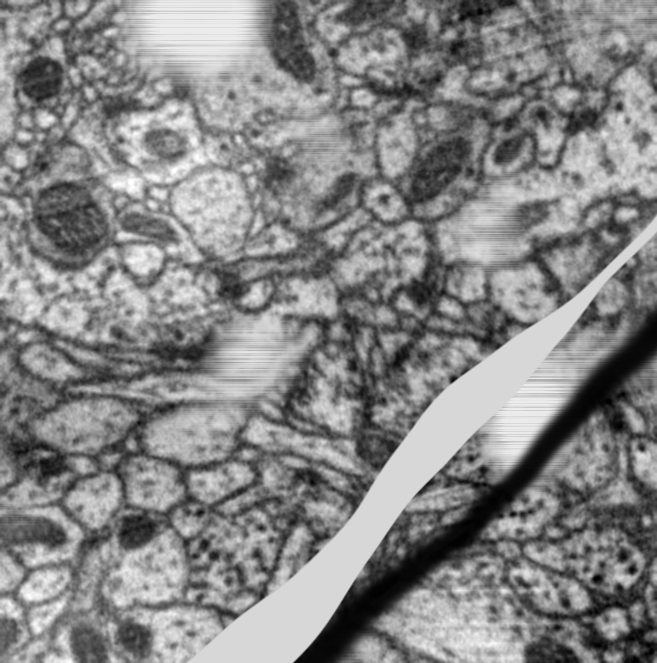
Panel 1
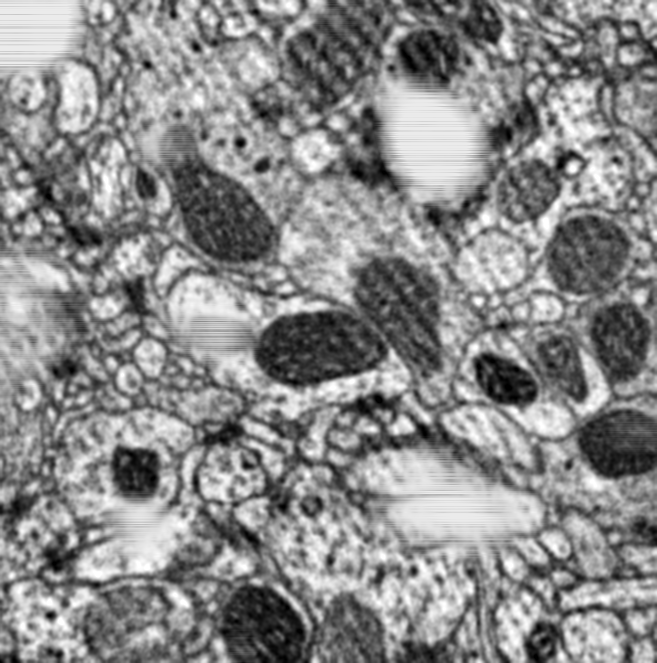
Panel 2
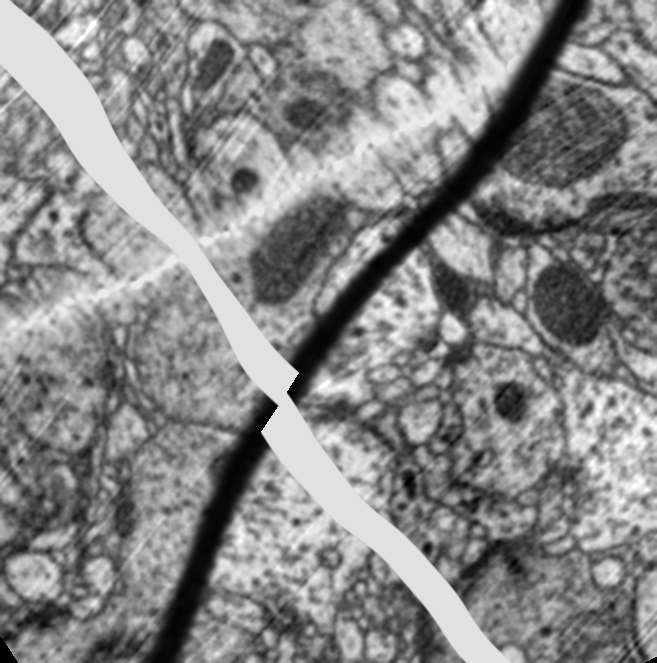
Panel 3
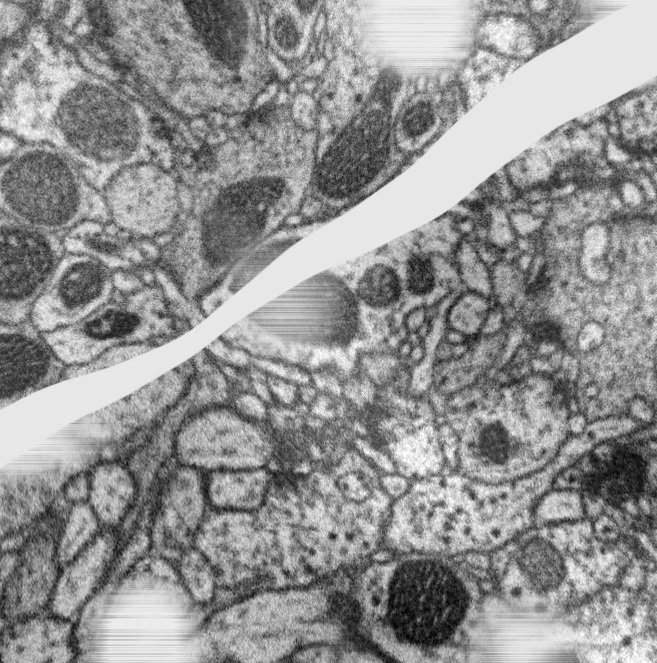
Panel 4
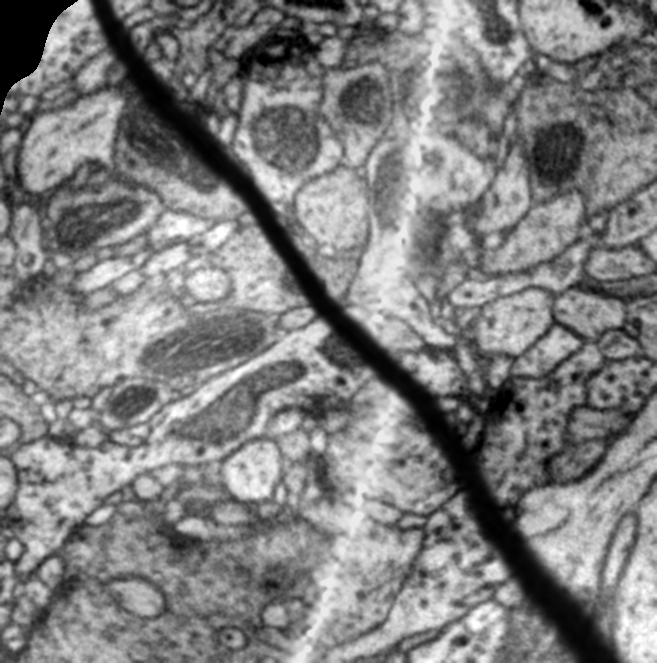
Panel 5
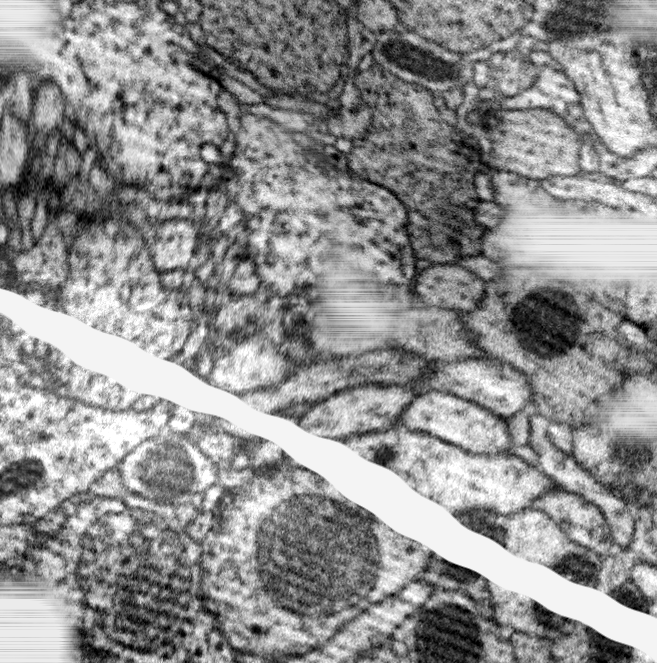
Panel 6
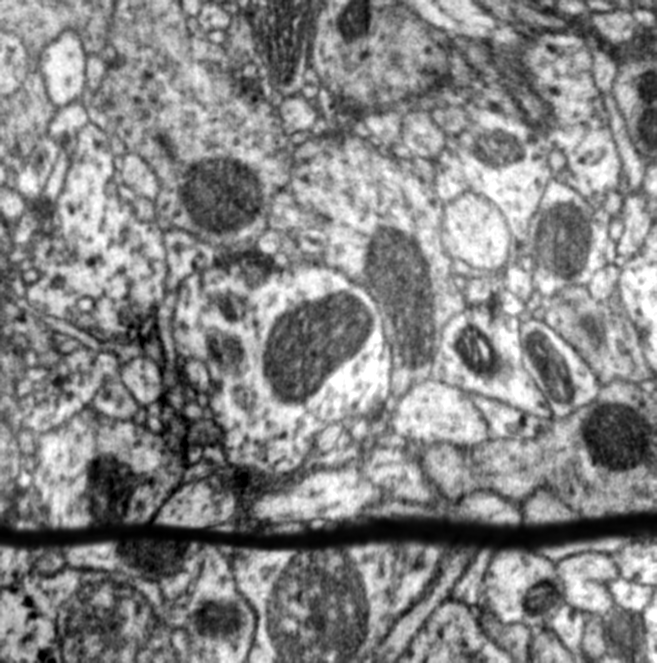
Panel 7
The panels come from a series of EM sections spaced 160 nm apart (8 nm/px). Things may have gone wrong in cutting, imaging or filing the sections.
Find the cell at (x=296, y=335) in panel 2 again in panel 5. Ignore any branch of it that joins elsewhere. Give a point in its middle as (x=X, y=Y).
(x=314, y=366)

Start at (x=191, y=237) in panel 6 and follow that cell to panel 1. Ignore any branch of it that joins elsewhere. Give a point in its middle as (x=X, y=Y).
(x=525, y=295)

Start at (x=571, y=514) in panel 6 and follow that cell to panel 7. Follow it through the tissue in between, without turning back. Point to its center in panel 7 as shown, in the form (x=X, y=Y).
(x=586, y=573)

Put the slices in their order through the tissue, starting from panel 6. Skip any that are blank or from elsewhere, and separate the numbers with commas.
6, 3, 7, 2, 4, 5, 1

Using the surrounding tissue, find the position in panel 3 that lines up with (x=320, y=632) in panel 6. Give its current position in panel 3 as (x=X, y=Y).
(x=629, y=99)

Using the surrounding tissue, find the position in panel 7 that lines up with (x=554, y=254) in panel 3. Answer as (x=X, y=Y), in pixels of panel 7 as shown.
(x=203, y=559)

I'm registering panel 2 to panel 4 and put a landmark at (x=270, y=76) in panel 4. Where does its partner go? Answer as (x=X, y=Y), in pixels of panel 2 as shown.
(x=360, y=124)

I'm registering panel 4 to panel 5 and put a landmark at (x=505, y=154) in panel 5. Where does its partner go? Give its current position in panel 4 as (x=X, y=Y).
(x=36, y=331)

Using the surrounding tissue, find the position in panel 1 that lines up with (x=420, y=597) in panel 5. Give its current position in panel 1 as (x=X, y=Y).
(x=545, y=507)

